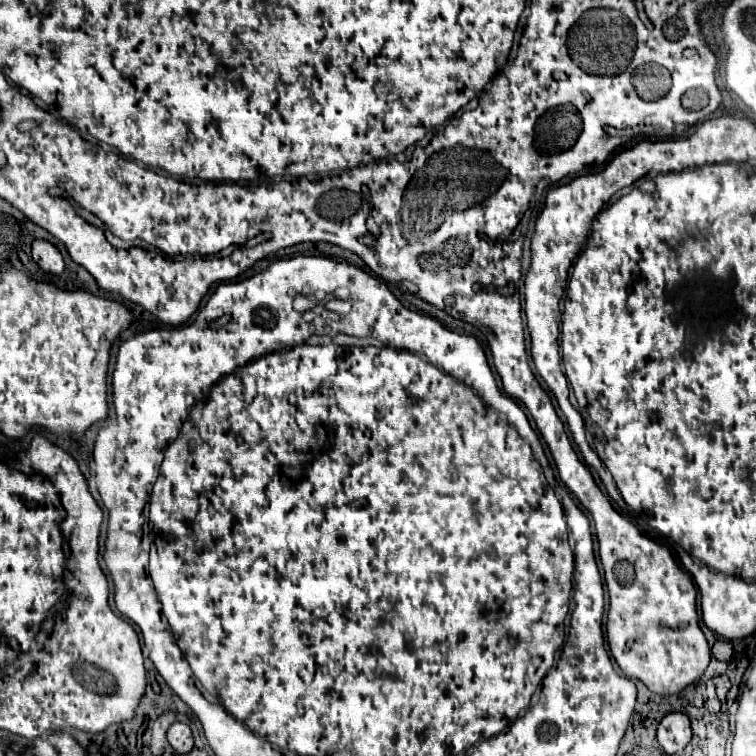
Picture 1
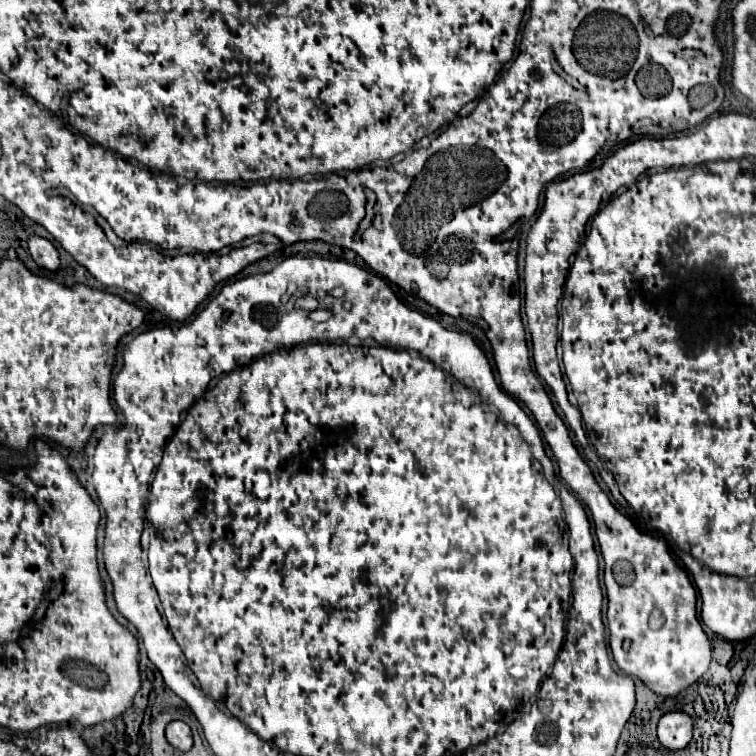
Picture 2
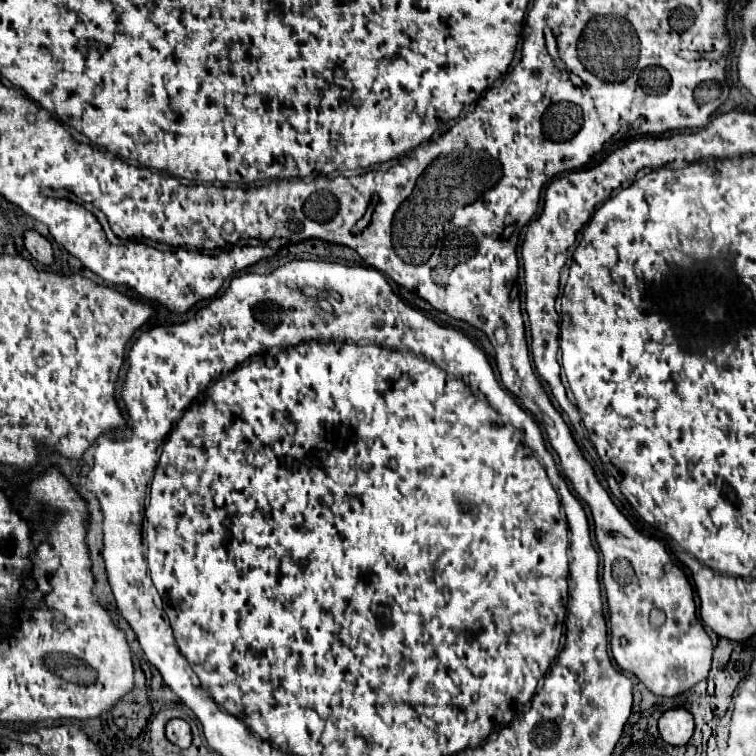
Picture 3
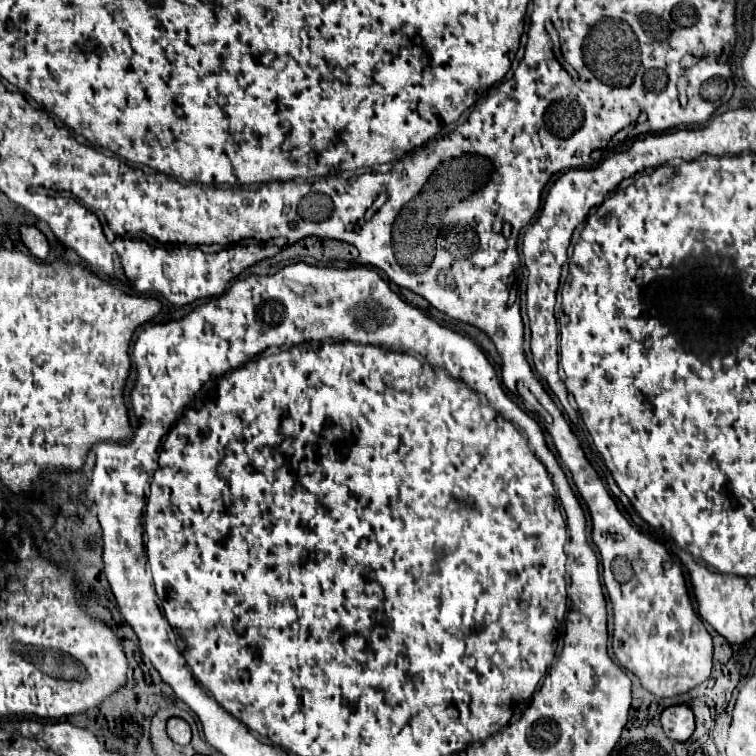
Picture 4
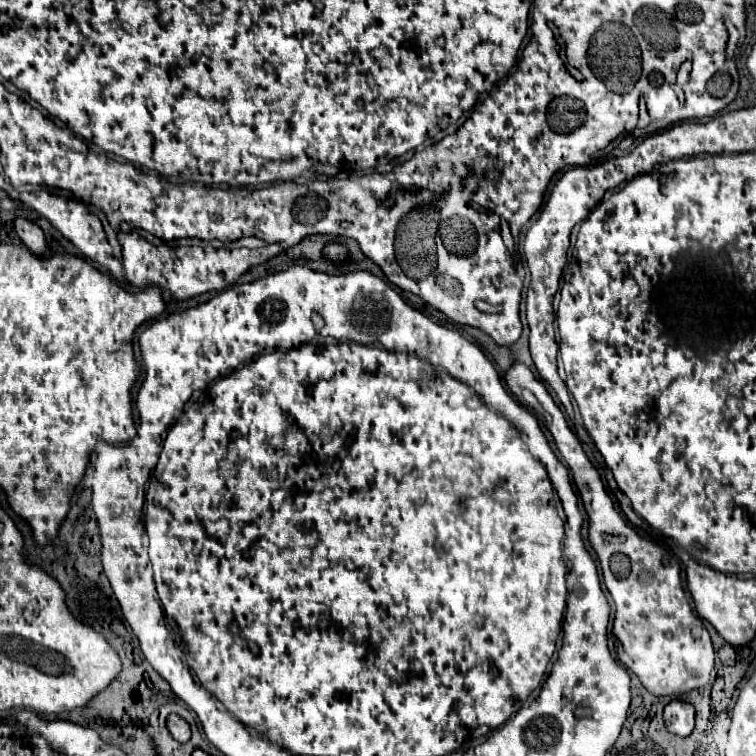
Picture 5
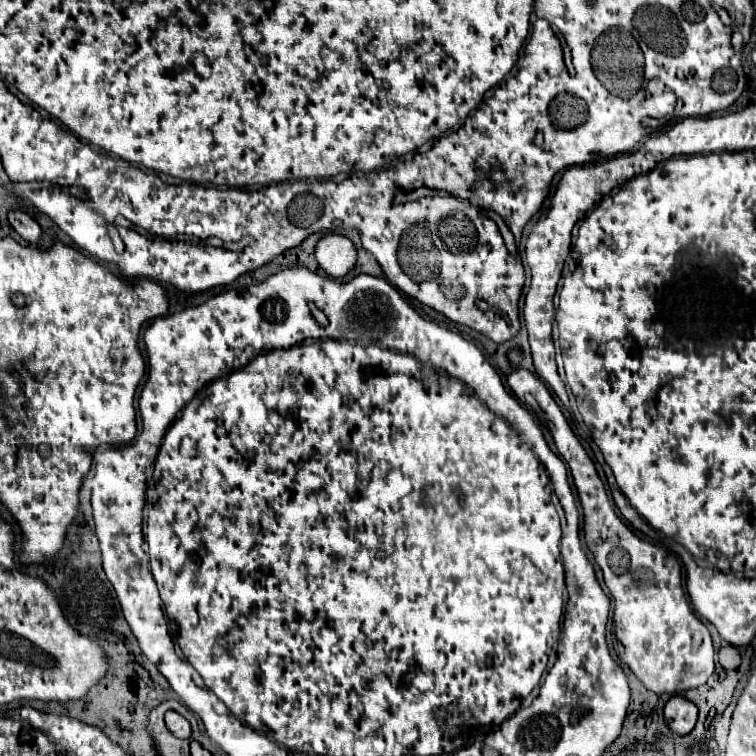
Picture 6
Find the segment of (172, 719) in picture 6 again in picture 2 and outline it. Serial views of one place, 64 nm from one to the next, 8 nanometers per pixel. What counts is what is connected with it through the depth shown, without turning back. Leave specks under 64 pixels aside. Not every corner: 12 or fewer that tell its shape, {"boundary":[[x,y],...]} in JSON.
{"boundary":[[168,724],[166,738],[178,750],[192,748],[190,726]]}

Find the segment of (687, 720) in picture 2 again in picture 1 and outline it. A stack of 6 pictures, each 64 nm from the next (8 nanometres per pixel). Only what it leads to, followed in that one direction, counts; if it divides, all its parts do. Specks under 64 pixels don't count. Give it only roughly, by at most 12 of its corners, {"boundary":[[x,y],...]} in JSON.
{"boundary":[[682,712],[658,724],[658,742],[666,754],[686,748],[690,720]]}

